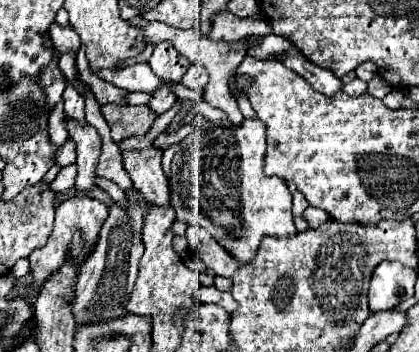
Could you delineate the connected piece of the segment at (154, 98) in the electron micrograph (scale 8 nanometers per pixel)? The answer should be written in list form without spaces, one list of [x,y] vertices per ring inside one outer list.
[[[163,82],[163,84],[151,94],[149,106],[151,106],[151,110],[153,110],[155,114],[163,114],[165,110],[169,110],[169,108],[175,104],[177,96],[175,96],[175,92],[171,90],[171,84],[173,84],[173,82]]]

